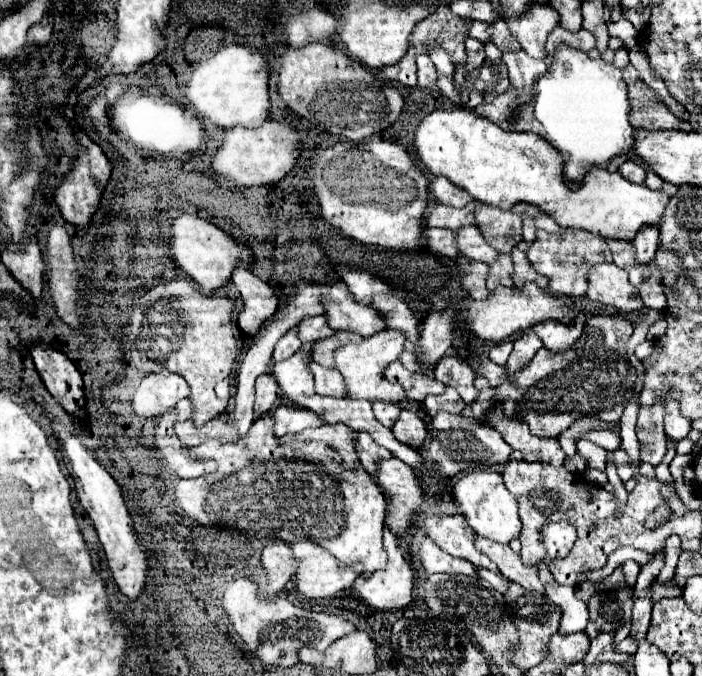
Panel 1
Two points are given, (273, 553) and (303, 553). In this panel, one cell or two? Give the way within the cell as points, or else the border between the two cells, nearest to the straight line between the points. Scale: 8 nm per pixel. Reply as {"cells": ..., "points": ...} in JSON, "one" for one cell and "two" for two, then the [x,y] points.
{"cells":"two","points":[[288,544],[291,548],[291,551],[293,552],[293,559],[295,560],[295,574],[293,575],[291,582]]}

